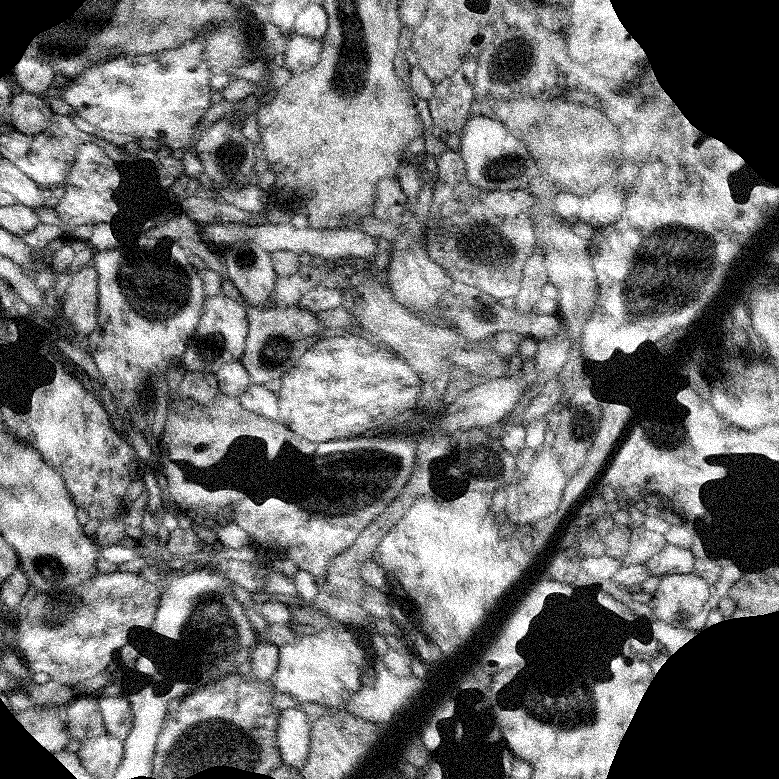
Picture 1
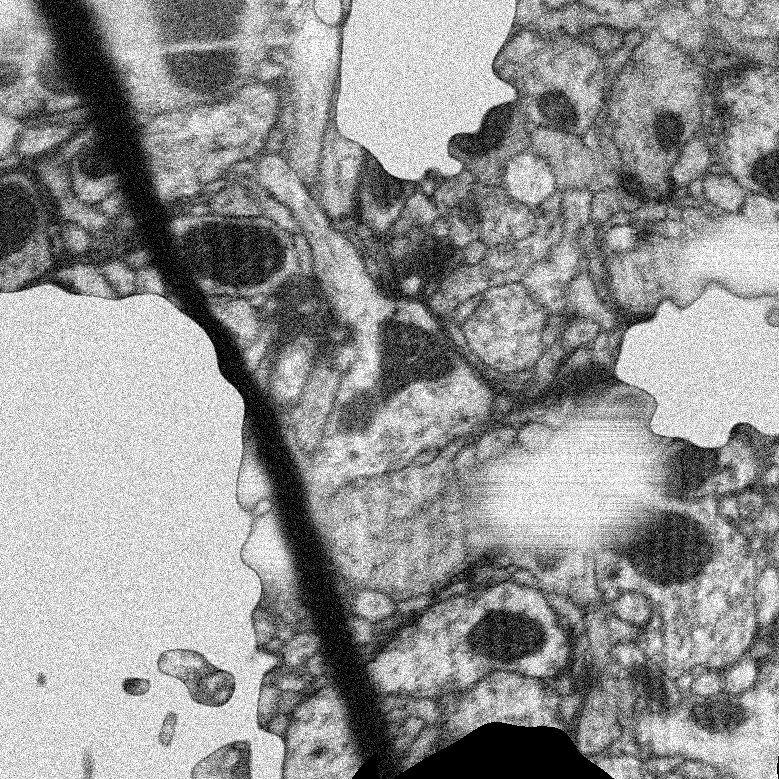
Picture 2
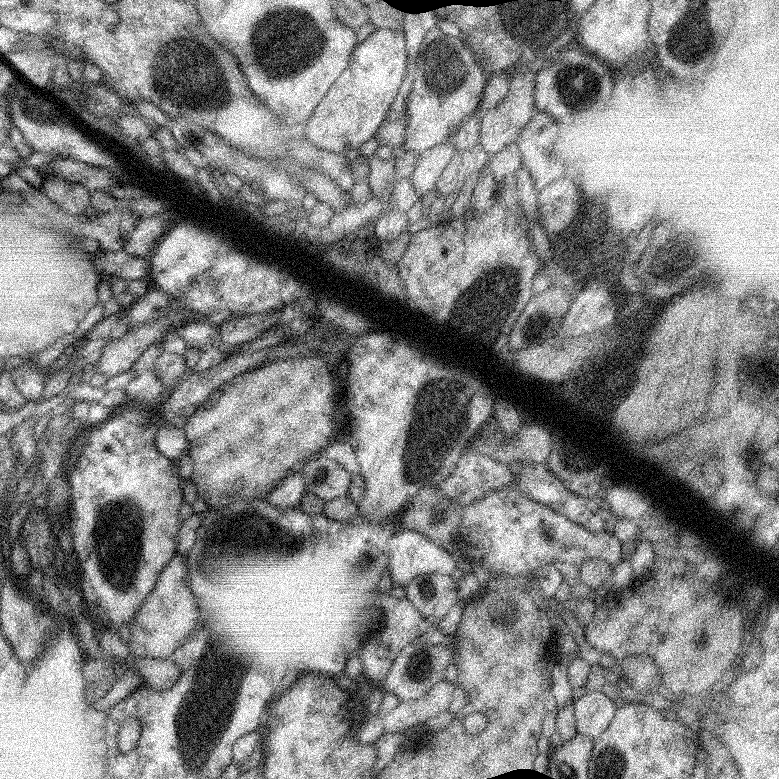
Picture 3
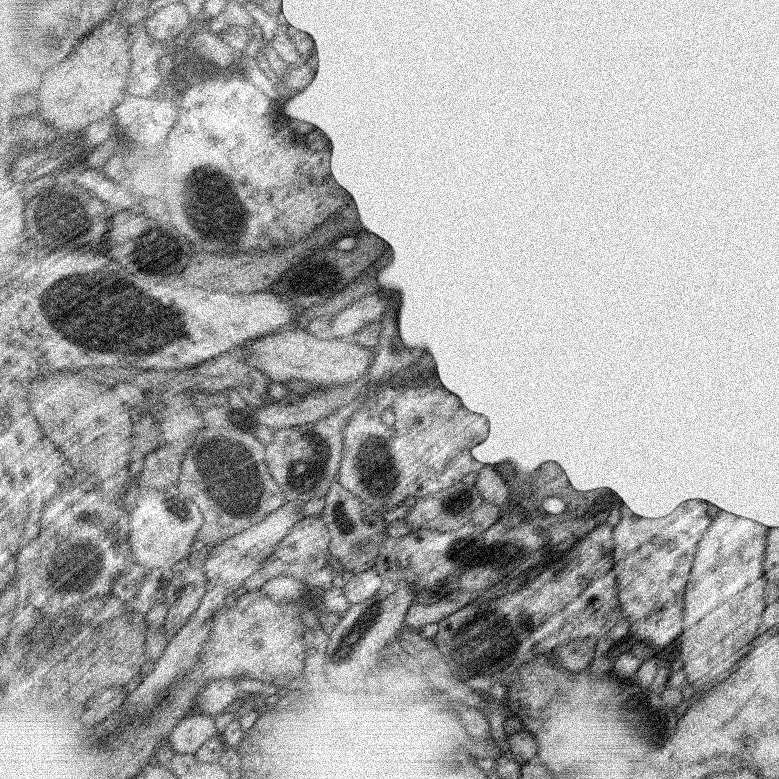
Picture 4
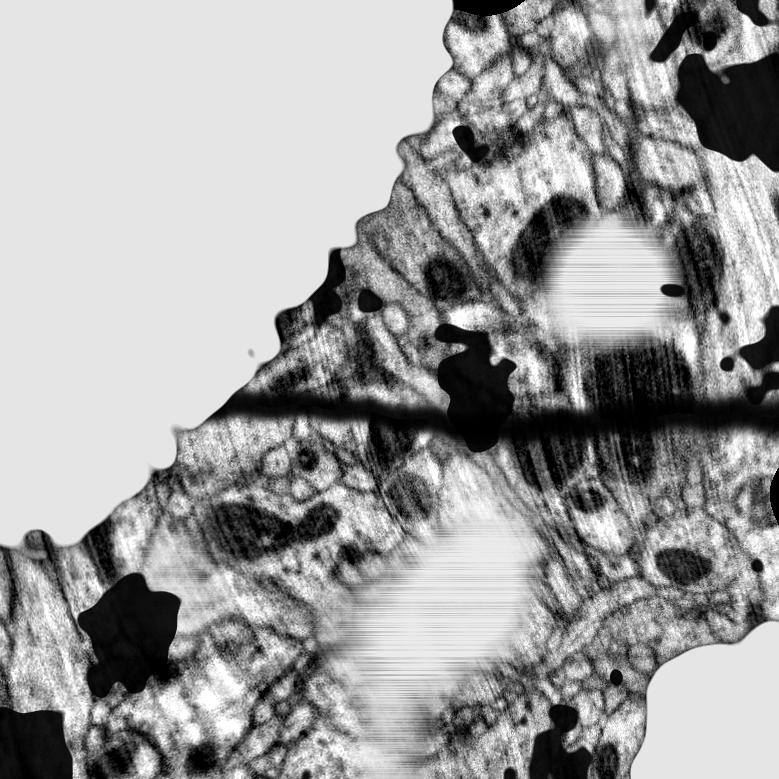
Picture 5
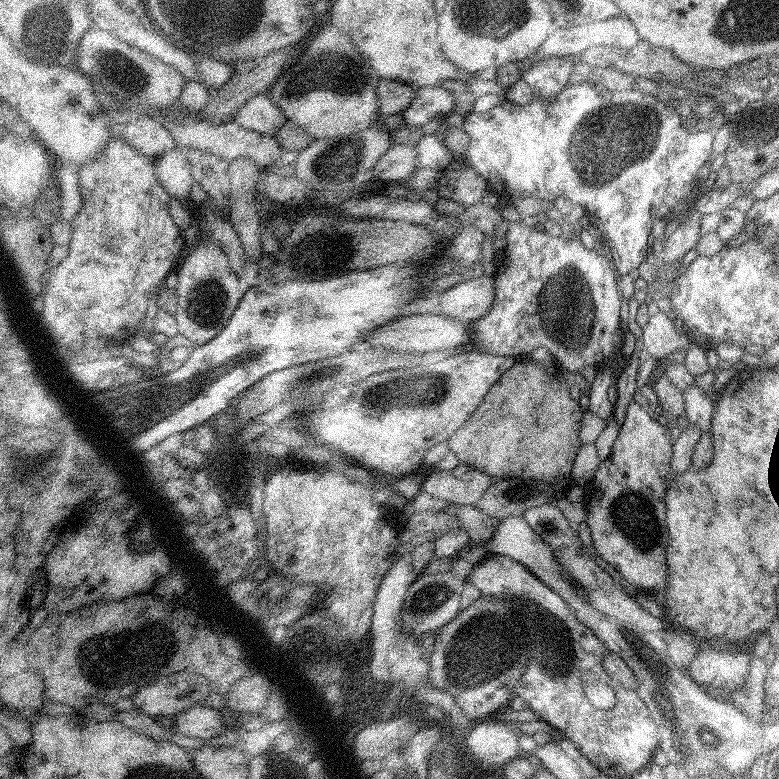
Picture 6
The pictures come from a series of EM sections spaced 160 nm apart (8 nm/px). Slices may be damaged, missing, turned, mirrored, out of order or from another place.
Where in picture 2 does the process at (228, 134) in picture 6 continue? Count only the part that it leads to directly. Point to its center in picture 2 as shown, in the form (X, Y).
(152, 278)

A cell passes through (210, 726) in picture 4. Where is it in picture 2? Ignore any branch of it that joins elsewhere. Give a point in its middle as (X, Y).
(723, 192)

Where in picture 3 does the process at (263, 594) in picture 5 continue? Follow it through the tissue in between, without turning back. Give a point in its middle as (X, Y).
(167, 616)

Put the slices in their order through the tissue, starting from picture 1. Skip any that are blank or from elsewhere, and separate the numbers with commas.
1, 4, 5, 3, 2, 6

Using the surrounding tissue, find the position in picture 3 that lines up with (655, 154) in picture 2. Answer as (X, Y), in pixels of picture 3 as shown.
(635, 639)

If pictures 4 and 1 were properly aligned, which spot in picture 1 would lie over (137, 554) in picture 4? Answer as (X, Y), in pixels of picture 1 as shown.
(471, 114)

